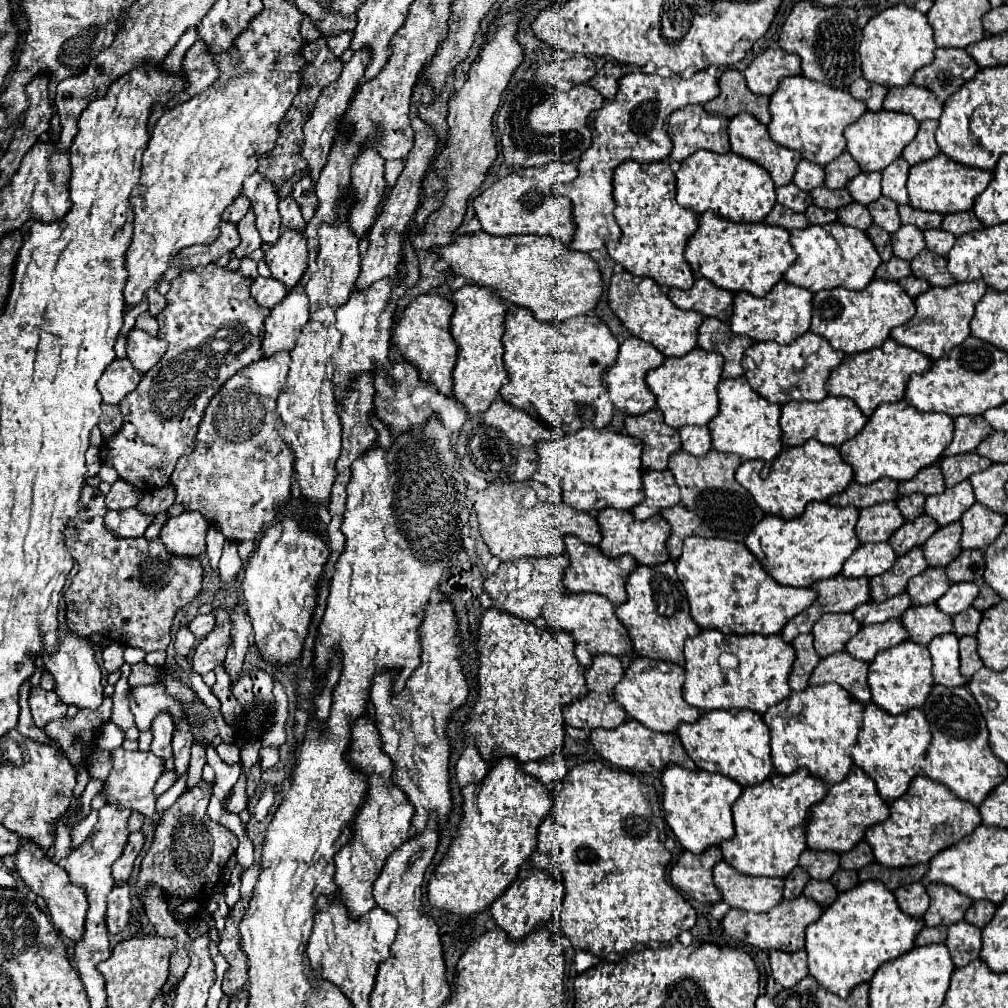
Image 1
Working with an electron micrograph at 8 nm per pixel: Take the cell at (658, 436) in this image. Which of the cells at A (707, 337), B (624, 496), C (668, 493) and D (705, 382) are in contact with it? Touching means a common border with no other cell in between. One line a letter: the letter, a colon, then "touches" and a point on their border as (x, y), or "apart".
A: apart
B: touches (642, 449)
C: touches (656, 470)
D: touches (664, 420)

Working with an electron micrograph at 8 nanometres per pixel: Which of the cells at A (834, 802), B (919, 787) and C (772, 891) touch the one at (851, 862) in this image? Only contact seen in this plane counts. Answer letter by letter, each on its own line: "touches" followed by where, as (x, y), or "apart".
A: touches (853, 847)
B: touches (871, 848)
C: apart

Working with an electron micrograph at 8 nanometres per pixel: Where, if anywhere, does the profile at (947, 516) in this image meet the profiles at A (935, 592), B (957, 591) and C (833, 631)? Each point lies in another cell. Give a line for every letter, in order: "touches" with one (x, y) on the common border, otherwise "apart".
A: apart
B: apart
C: apart

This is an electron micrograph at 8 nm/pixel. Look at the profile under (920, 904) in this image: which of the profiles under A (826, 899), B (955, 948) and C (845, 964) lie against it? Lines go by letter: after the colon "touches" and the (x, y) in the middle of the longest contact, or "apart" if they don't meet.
A: apart
B: apart
C: touches (901, 908)

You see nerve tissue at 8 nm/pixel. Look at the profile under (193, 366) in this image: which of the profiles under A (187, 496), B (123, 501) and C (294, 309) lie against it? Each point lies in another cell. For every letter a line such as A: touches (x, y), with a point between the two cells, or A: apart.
A: touches (203, 416)
B: touches (132, 485)
C: touches (264, 332)

